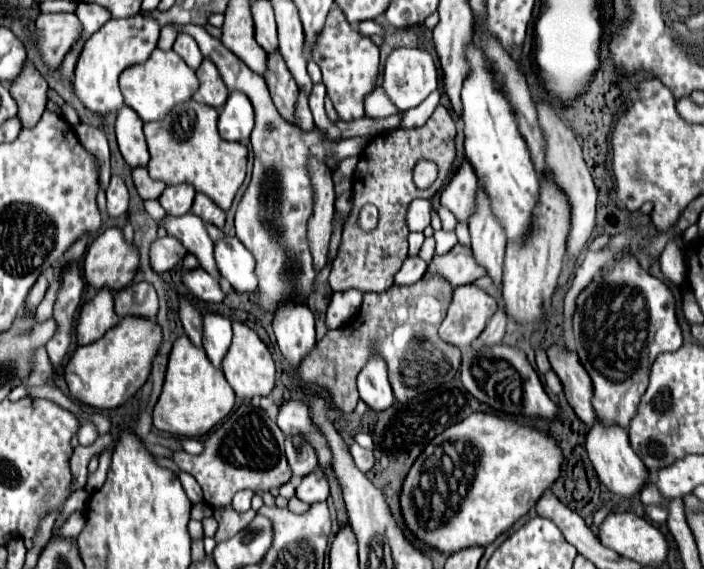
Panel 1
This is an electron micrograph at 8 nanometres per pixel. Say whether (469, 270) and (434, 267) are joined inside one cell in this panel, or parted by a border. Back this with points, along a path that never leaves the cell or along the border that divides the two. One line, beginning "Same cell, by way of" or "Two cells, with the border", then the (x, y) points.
Same cell, by way of (464, 275)

